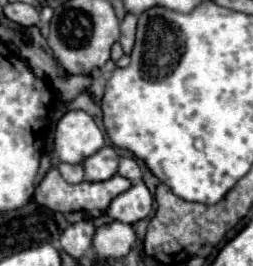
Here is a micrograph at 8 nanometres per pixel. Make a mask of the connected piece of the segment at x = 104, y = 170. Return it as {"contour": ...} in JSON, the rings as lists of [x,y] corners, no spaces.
{"contour":[[[103,147],[95,155],[83,161],[85,167],[85,181],[97,183],[97,181],[107,181],[117,173],[119,165],[119,155],[113,147]]]}

